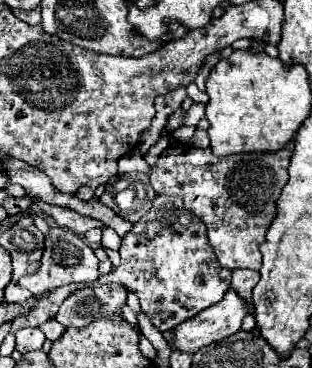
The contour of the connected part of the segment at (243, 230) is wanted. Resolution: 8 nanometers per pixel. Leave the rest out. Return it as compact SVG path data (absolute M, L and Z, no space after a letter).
M292 142L278 152L242 152L218 158L210 148L170 146L152 166L150 184L158 194L184 200L184 208L206 224L208 242L222 268L260 270L260 244L276 218L276 200L288 182Z

